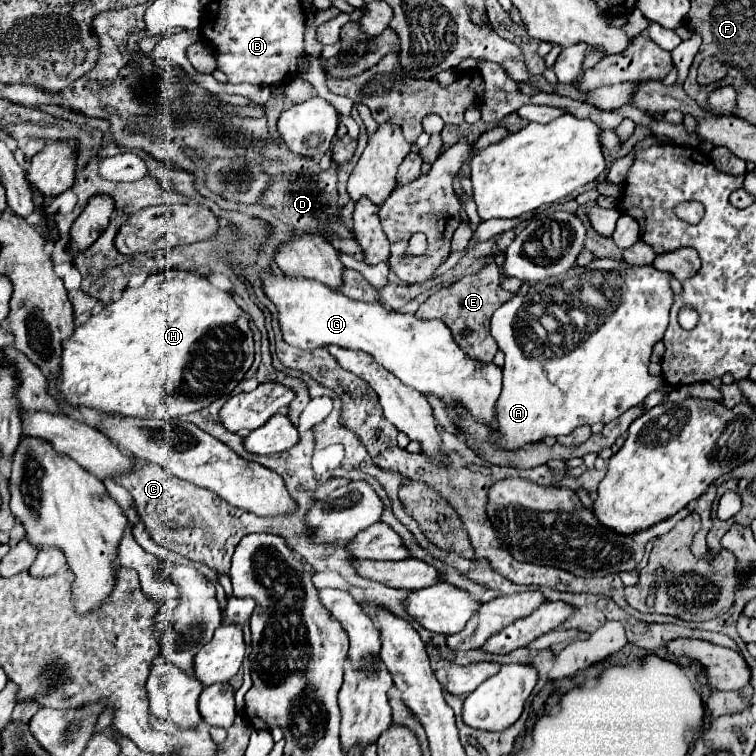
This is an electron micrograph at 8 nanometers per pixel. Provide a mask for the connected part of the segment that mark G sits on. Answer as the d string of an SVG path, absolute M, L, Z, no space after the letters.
M261 271L259 279L263 293L277 307L285 343L307 351L337 345L369 353L409 387L421 393L435 393L451 403L461 403L475 419L493 421L493 407L501 393L501 367L477 363L463 355L457 343L453 343L449 327L439 319L423 321L409 313L391 311L381 303L355 301L315 279L289 277L283 271Z

